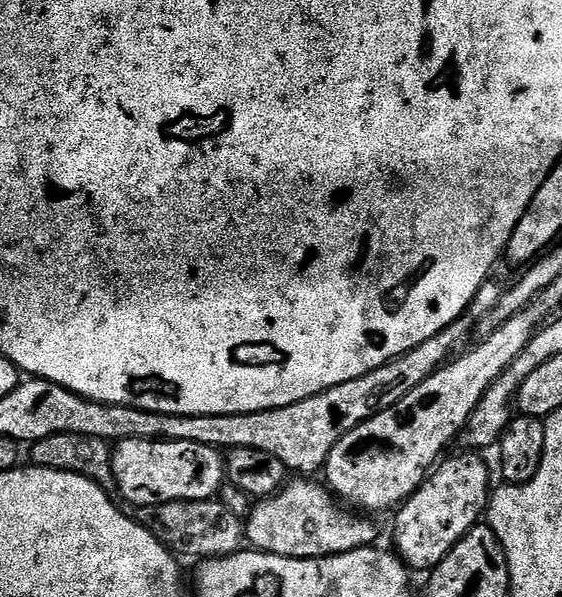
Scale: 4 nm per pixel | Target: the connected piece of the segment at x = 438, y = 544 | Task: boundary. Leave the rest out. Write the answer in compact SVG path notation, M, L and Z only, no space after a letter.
M462 453L456 458L440 461L417 493L411 495L394 515L394 549L412 571L434 570L473 527L480 525L484 517L493 490L491 474L478 453Z

